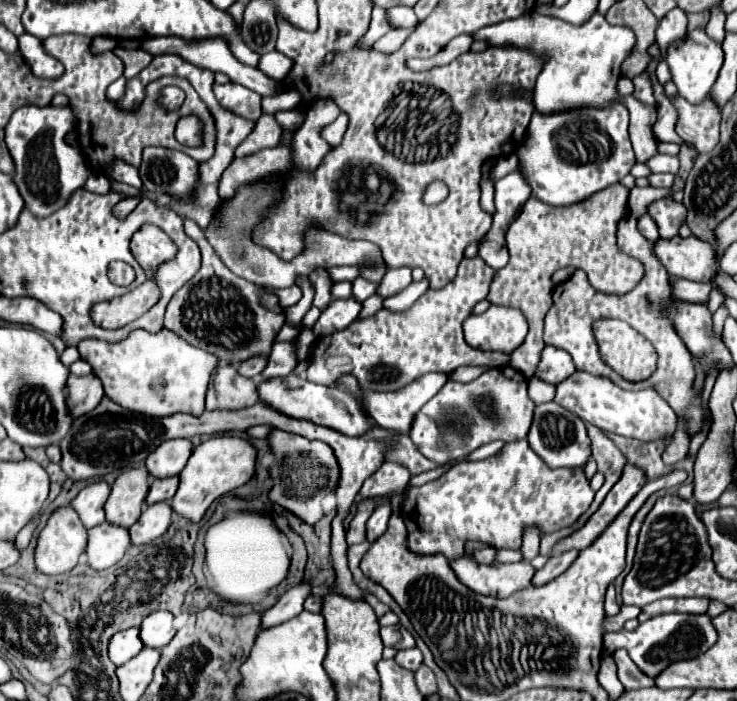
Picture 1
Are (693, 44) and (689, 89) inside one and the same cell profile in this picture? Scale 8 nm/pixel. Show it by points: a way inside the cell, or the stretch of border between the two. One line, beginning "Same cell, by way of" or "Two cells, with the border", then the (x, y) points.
Same cell, by way of (692, 90)

